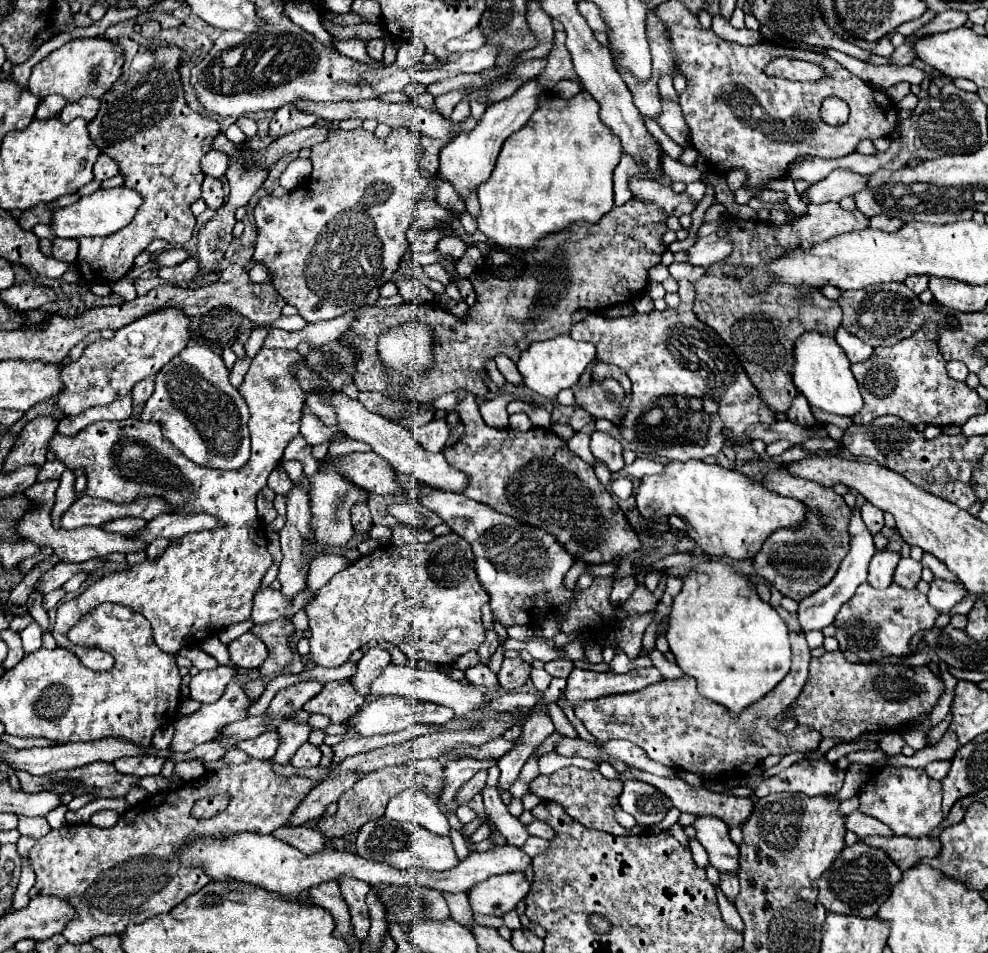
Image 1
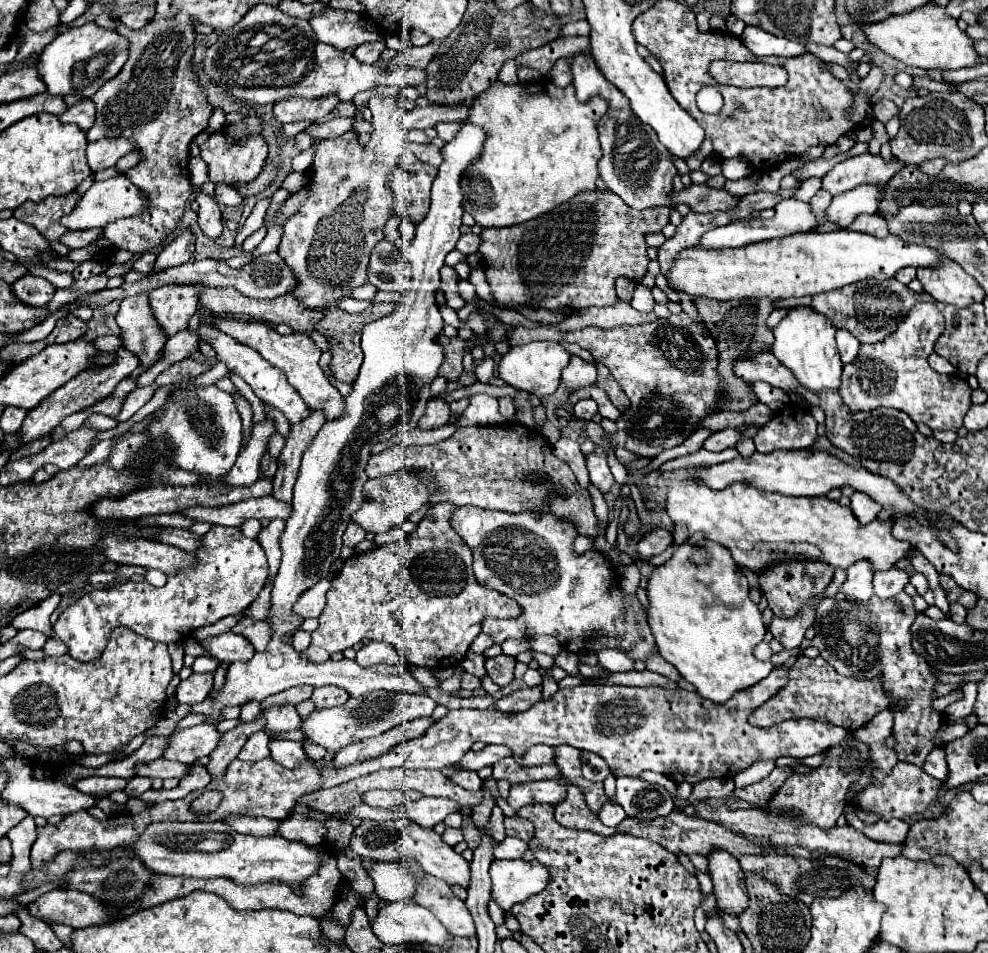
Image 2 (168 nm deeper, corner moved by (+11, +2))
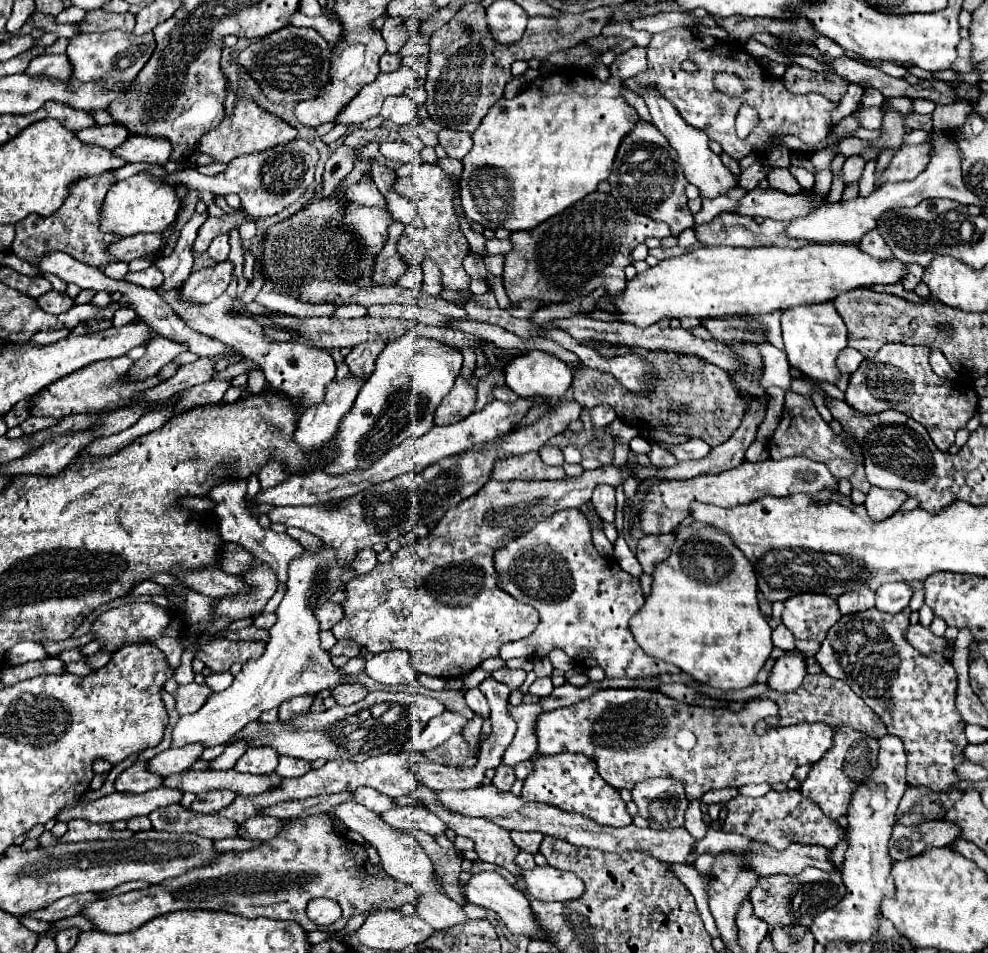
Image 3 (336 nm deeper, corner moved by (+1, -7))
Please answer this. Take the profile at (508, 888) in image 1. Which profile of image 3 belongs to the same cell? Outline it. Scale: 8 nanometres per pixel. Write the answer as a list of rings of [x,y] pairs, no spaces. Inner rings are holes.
[[[549,865],[521,871],[521,881],[525,883],[525,897],[539,901],[569,901],[585,891],[583,881],[575,873],[559,871]]]

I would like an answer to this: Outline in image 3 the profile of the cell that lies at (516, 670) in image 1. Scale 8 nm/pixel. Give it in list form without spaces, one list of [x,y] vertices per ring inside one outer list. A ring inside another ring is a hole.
[[[501,667],[497,671],[491,673],[491,677],[495,677],[497,681],[505,683],[509,689],[519,689],[521,683],[525,681],[525,671],[523,669],[509,669],[509,667]]]

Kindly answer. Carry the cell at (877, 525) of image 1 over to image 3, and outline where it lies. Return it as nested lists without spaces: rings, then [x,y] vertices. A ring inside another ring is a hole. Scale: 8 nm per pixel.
[[[871,487],[871,491],[867,493],[867,499],[865,499],[865,509],[871,519],[883,521],[883,519],[889,519],[893,513],[897,513],[905,499],[907,499],[907,495],[903,491]]]

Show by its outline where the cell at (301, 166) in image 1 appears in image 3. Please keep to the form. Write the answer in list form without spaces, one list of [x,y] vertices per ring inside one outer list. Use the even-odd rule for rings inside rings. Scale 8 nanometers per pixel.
[[[372,142],[364,146],[364,148],[362,148],[357,155],[356,163],[362,161],[363,159],[366,160],[370,158],[376,159],[379,163],[387,166],[394,171],[399,168],[399,165],[397,163],[385,159],[385,157],[383,157],[379,153],[379,143]]]

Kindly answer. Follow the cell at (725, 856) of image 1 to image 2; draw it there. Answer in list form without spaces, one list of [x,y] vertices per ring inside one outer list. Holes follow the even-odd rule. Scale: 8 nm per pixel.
[[[709,854],[709,870],[713,894],[717,896],[717,908],[735,916],[745,912],[749,906],[749,894],[739,862],[729,858],[729,854]]]

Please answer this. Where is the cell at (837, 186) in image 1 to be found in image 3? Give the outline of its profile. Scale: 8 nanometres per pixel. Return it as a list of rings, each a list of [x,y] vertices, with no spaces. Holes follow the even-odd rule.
[[[927,143],[921,145],[903,145],[895,157],[891,159],[889,167],[881,173],[881,185],[897,183],[897,181],[911,181],[915,179],[929,163]]]

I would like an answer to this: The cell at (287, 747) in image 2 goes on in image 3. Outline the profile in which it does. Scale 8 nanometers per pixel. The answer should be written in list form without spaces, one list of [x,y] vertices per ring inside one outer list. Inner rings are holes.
[[[279,755],[279,765],[275,769],[277,775],[281,777],[301,777],[307,771],[311,771],[311,763],[303,761],[303,759],[295,759],[295,757],[287,757],[287,755]]]

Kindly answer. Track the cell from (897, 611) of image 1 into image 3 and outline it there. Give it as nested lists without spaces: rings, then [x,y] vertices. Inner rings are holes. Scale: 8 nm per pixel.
[[[909,607],[895,613],[893,619],[875,609],[867,613],[867,619],[877,627],[877,639],[869,637],[869,627],[859,625],[861,621],[853,621],[853,617],[849,637],[849,625],[841,619],[827,633],[815,659],[829,677],[849,683],[851,689],[859,693],[861,699],[883,719],[887,731],[905,743],[907,783],[925,785],[931,791],[947,791],[953,783],[959,783],[955,777],[955,765],[965,759],[963,749],[967,745],[963,735],[965,723],[955,711],[957,673],[949,661],[941,659],[941,655],[921,655],[907,643],[905,633],[907,625],[911,625],[909,615]],[[853,631],[863,635],[859,637],[863,641],[853,643]]]

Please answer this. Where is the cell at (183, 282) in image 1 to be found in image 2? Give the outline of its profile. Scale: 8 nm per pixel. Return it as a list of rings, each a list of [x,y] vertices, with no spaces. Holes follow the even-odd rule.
[[[185,230],[179,236],[175,236],[173,242],[169,242],[163,252],[157,256],[157,264],[155,268],[159,270],[167,270],[173,266],[181,266],[185,262],[189,262],[191,254],[195,250],[195,236],[193,230]]]

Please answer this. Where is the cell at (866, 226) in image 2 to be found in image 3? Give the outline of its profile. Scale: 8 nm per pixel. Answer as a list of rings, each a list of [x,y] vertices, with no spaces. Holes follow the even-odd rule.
[[[877,229],[869,231],[867,235],[863,235],[863,239],[859,241],[859,247],[869,253],[869,255],[875,255],[877,259],[891,259],[893,253],[891,249],[887,247],[887,243],[883,243],[883,237],[879,235]]]

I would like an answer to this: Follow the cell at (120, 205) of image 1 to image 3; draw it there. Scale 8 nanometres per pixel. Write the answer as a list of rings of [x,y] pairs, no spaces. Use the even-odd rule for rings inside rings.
[[[139,173],[125,181],[115,183],[109,193],[105,195],[99,219],[99,229],[103,233],[115,233],[121,237],[137,235],[137,233],[161,233],[167,225],[171,225],[179,211],[179,199],[171,185],[163,185],[153,181],[151,177]]]

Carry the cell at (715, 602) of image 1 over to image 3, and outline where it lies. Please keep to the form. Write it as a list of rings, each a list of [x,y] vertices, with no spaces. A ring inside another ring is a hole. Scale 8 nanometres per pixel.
[[[683,527],[677,533],[675,549],[667,561],[655,565],[651,595],[637,615],[631,619],[631,633],[635,641],[649,655],[677,665],[695,681],[711,685],[721,691],[745,689],[757,683],[757,673],[771,655],[771,627],[759,611],[757,577],[747,557],[733,545],[733,541],[713,527]]]

